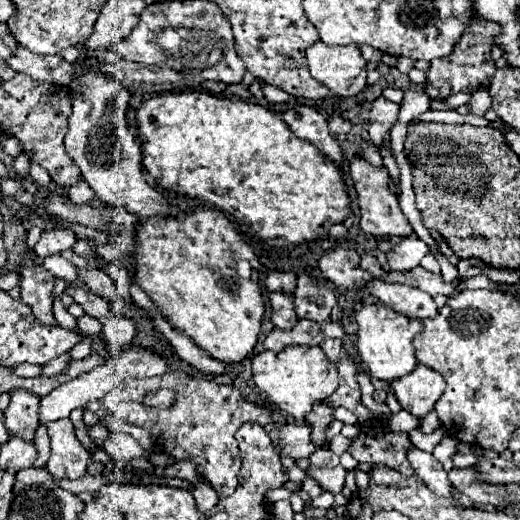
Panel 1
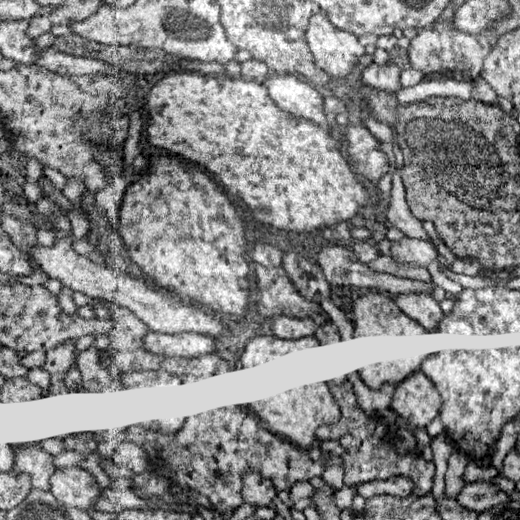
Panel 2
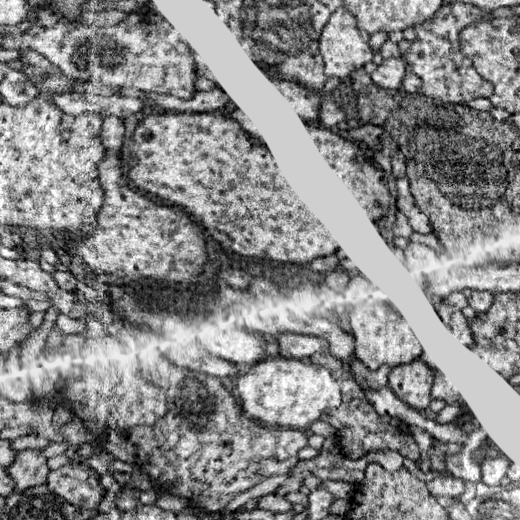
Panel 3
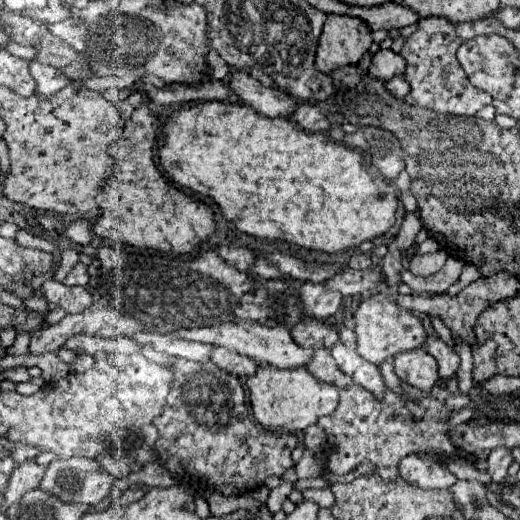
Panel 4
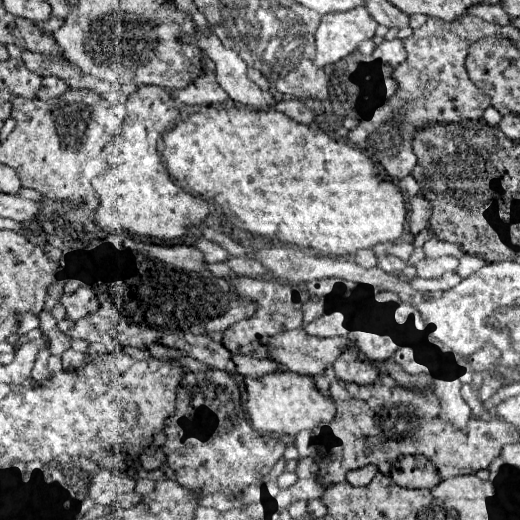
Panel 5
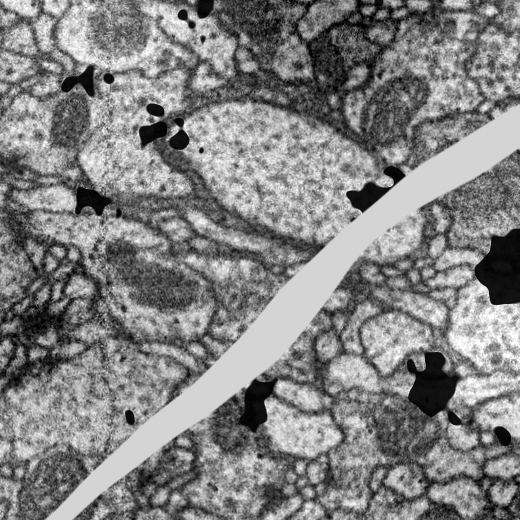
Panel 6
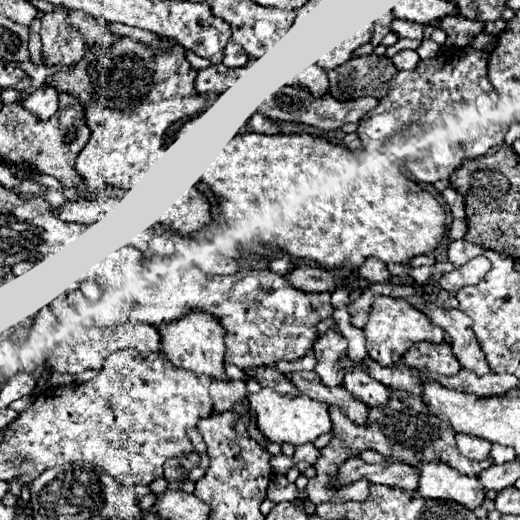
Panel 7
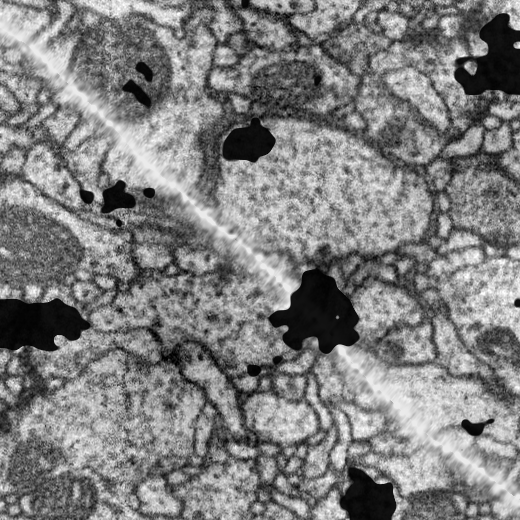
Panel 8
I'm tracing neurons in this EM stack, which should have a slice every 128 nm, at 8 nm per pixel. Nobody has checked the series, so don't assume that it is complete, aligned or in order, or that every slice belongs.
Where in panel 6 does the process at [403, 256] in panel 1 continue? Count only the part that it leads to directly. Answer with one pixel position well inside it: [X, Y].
[457, 277]

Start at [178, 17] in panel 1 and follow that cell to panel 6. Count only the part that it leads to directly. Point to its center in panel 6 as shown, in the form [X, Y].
[112, 40]

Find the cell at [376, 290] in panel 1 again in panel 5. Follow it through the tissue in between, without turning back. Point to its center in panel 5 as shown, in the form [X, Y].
[455, 411]

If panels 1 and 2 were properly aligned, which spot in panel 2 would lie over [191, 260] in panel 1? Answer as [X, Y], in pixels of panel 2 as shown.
[188, 237]

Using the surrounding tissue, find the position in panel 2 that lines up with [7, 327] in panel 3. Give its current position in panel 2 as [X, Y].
[17, 306]

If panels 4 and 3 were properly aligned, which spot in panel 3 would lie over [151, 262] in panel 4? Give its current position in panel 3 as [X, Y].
[133, 272]

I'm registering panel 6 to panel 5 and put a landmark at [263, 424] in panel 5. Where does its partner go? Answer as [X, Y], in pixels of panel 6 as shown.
[278, 443]

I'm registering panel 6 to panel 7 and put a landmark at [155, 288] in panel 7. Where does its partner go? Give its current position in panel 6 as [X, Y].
[131, 271]

